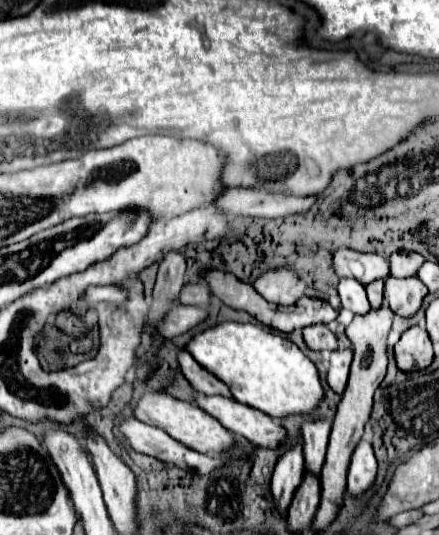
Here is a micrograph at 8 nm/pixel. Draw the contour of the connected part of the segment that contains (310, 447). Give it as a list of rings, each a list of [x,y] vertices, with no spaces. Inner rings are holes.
[[[328,420],[304,422],[302,436],[304,436],[304,468],[306,472],[320,476],[330,436],[330,422]]]

